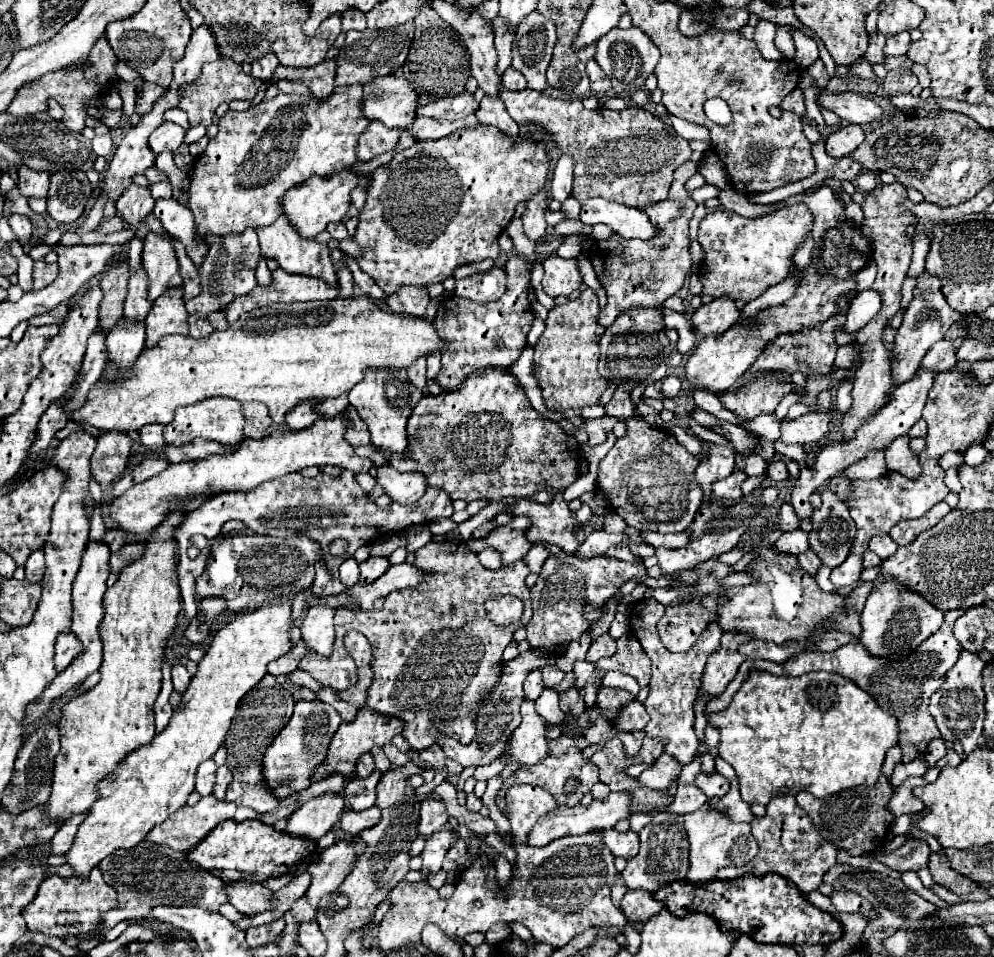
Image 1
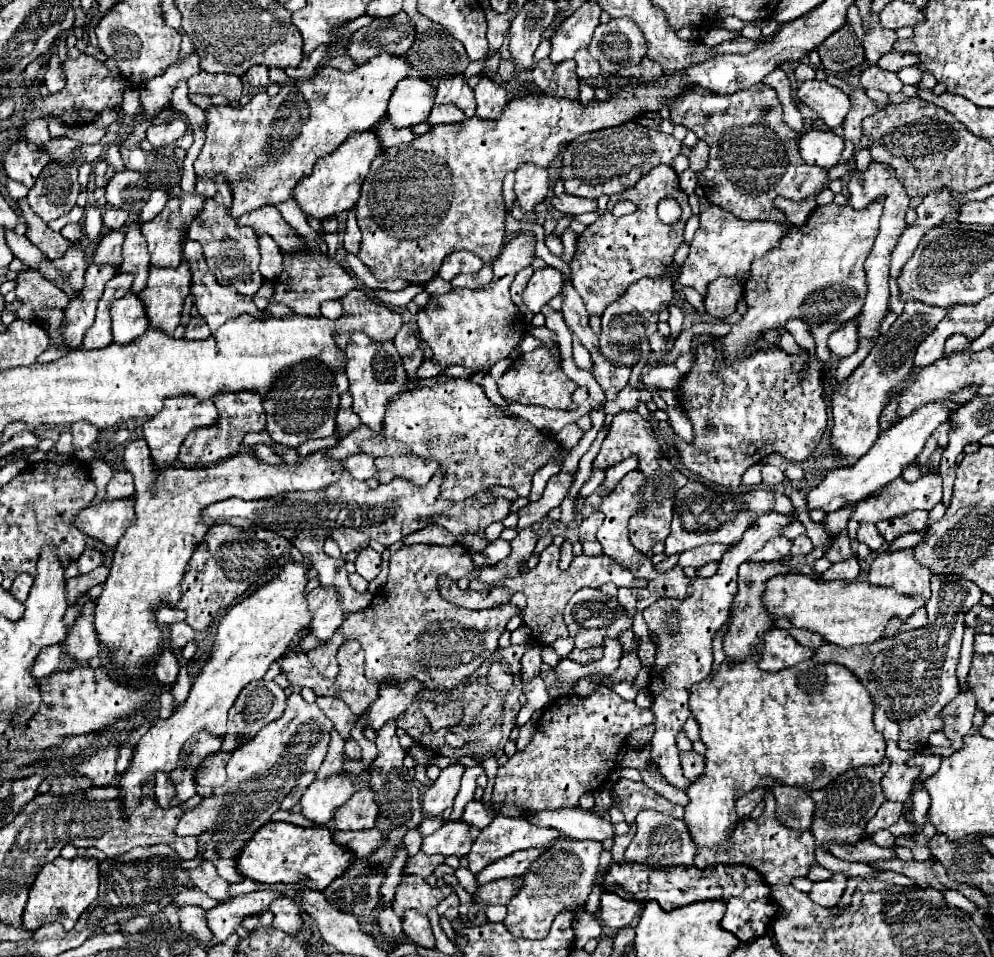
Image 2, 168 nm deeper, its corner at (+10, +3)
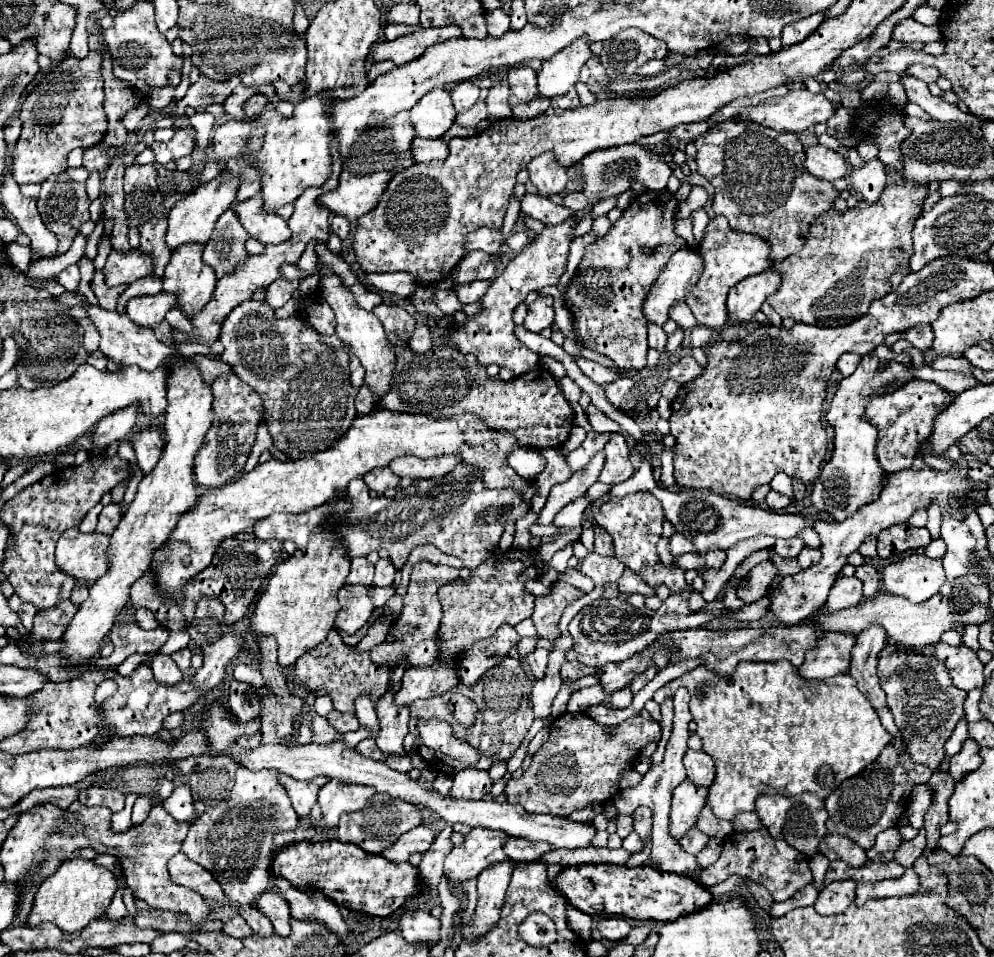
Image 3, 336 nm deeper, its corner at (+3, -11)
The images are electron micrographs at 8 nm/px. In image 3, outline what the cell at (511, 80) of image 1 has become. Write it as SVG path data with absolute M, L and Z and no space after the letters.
M528 67L512 69L508 73L508 85L510 85L510 91L512 91L512 95L518 103L530 101L538 93L538 89L536 89L536 71L532 71Z

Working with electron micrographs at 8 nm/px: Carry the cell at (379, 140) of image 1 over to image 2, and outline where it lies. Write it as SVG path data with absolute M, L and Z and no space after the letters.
M389 121L381 123L375 131L377 131L377 137L385 149L401 145L401 143L409 143L417 137L411 129L397 129L395 125L389 125Z

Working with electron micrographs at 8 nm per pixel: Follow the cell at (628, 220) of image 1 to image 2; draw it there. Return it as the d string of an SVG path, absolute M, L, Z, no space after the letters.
M561 193L559 197L551 197L551 205L561 211L563 215L581 215L587 211L593 211L597 207L595 199L581 199L569 193Z

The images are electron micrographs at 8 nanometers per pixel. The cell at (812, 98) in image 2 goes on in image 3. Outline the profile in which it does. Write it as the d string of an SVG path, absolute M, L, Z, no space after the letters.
M798 89L798 91L790 91L784 97L772 97L768 101L762 101L758 107L750 107L744 109L738 117L744 121L754 121L766 127L772 127L776 131L792 131L792 133L800 133L816 123L826 123L834 113L836 113L836 103L828 101L824 97L824 93L810 93L808 89Z

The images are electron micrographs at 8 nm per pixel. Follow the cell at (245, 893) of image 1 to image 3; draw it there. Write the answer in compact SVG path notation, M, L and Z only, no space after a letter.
M176 853L168 861L168 871L174 883L200 893L204 899L216 901L216 903L226 901L226 895L222 887L216 883L216 879L208 871L204 871L204 867L200 867L198 863L188 861L188 857L184 857L182 853Z

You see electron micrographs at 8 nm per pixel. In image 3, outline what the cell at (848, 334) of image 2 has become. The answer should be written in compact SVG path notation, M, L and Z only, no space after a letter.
M844 353L844 355L838 359L838 371L840 371L844 377L848 377L848 375L852 375L852 373L856 371L856 367L860 365L860 361L862 361L860 355L856 355L856 353Z

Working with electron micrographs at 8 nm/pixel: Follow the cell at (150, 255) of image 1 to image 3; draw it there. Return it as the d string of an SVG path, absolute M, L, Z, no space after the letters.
M218 175L214 177L212 181L196 187L188 197L184 197L182 201L178 201L172 209L170 209L170 215L168 215L168 231L166 231L166 245L170 251L178 249L180 245L186 245L186 243L198 243L198 245L204 245L208 243L212 231L214 231L214 225L218 221L218 217L224 213L224 209L230 207L230 203L234 201L236 197L236 179L234 177L228 177L228 175Z

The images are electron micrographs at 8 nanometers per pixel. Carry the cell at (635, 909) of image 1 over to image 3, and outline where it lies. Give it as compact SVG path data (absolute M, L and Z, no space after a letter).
M608 917L604 921L598 923L598 931L604 939L610 939L610 941L624 941L628 937L628 933L632 931L630 923L624 919L624 917Z

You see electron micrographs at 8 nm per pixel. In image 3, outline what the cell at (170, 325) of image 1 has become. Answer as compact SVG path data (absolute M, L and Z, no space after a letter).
M184 245L180 251L172 251L170 263L162 277L162 293L176 295L176 307L188 319L192 319L200 307L204 307L216 285L214 271L200 259L200 251L202 247L192 245Z

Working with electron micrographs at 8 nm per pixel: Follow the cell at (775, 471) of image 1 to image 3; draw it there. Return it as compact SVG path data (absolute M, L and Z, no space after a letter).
M770 491L768 497L766 497L766 505L768 505L770 509L780 511L780 509L784 509L784 507L790 505L790 497L786 497L786 495L778 493L778 491Z

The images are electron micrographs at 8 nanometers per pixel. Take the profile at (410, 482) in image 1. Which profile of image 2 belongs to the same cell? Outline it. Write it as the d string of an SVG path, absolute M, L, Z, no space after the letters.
M401 455L401 457L379 457L377 461L379 471L393 471L395 475L403 475L411 479L415 485L425 485L433 473L439 469L437 461L413 457L413 455Z

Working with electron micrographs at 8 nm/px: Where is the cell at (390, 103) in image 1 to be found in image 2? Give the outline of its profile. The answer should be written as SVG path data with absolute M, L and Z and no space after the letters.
M407 77L399 81L387 107L389 121L395 127L413 127L427 121L435 105L435 93L437 89L427 79Z

